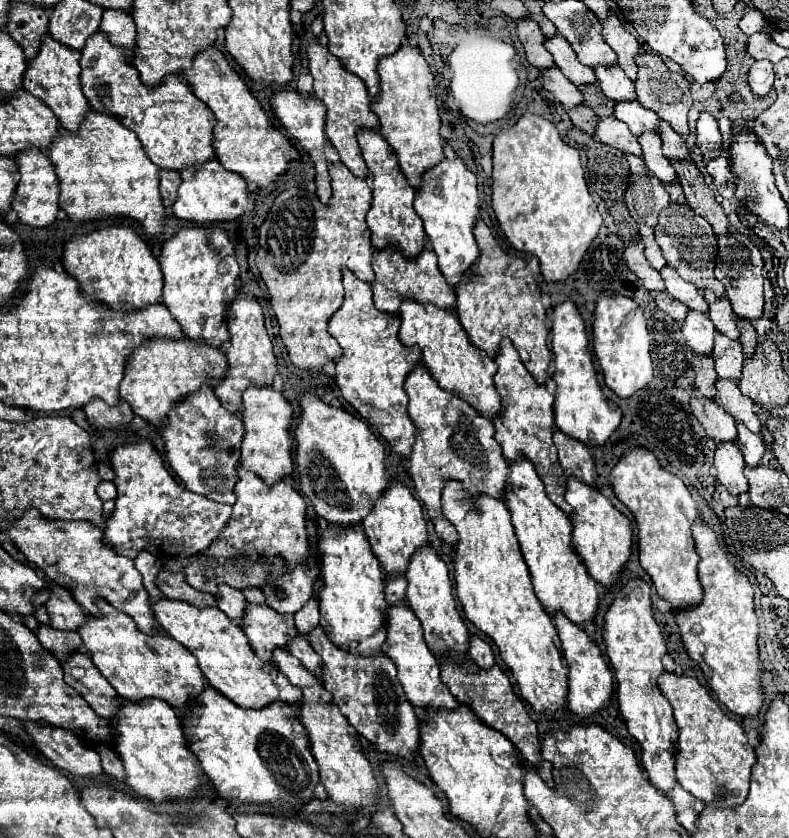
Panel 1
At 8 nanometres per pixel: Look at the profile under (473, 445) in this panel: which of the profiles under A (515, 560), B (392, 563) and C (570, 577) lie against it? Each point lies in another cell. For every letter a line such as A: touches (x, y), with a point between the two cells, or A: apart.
A: touches (466, 492)
B: touches (420, 502)
C: touches (506, 481)

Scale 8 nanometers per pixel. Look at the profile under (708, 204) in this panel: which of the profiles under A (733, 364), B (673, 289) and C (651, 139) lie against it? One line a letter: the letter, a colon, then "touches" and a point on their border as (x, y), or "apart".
A: apart
B: apart
C: touches (673, 169)

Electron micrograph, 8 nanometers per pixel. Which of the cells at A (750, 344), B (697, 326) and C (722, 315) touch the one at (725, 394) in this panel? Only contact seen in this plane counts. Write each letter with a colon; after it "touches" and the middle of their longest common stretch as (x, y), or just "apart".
A: apart
B: apart
C: apart

